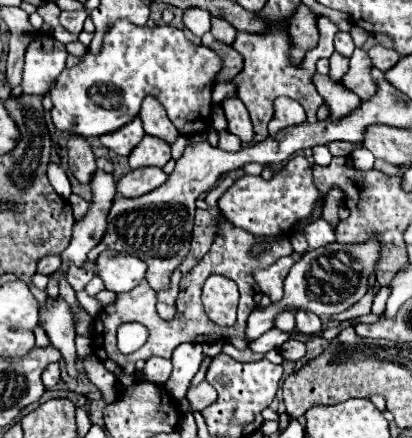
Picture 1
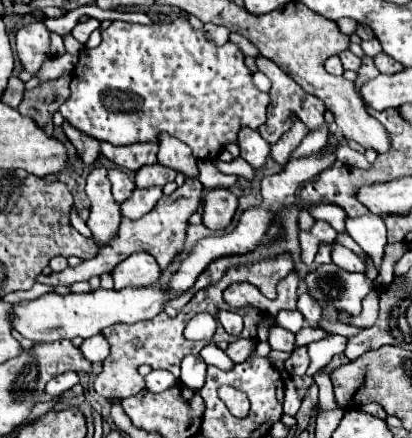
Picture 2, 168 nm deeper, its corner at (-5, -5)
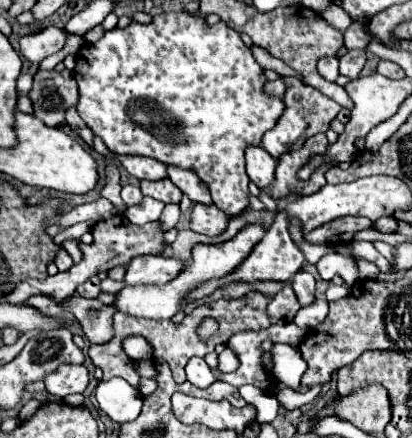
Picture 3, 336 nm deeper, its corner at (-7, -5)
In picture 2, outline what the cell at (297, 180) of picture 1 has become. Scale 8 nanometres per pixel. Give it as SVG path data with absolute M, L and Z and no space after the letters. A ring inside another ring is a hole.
M211 189L203 199L203 225L217 231L225 229L237 209L237 197L227 189Z

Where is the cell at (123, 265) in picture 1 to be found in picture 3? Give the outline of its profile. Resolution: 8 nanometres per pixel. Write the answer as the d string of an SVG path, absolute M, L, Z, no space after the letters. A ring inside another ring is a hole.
M143 255L135 257L127 265L127 273L123 277L125 285L163 285L177 277L183 269L183 263L163 255Z

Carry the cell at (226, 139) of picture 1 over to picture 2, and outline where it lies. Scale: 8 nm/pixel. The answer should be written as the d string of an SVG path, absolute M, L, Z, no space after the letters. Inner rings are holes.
M233 159L231 163L215 163L215 167L221 171L221 173L231 173L231 175L239 175L239 177L245 177L249 183L255 181L255 171L251 169L251 165L245 161L245 159Z

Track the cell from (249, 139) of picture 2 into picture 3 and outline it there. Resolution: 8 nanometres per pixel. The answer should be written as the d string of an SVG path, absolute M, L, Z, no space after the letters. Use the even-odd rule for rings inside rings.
M249 145L245 149L245 159L247 159L247 175L257 187L267 187L273 183L277 161L261 145Z

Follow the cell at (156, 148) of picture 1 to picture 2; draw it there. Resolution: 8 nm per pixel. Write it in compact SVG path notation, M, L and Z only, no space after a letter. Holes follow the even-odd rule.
M157 163L157 165L145 165L145 167L141 167L141 169L137 171L135 185L137 185L139 189L153 187L153 185L163 187L165 183L175 181L175 175L177 175L177 173L175 173L173 169L167 169L167 167L163 167L161 163Z

